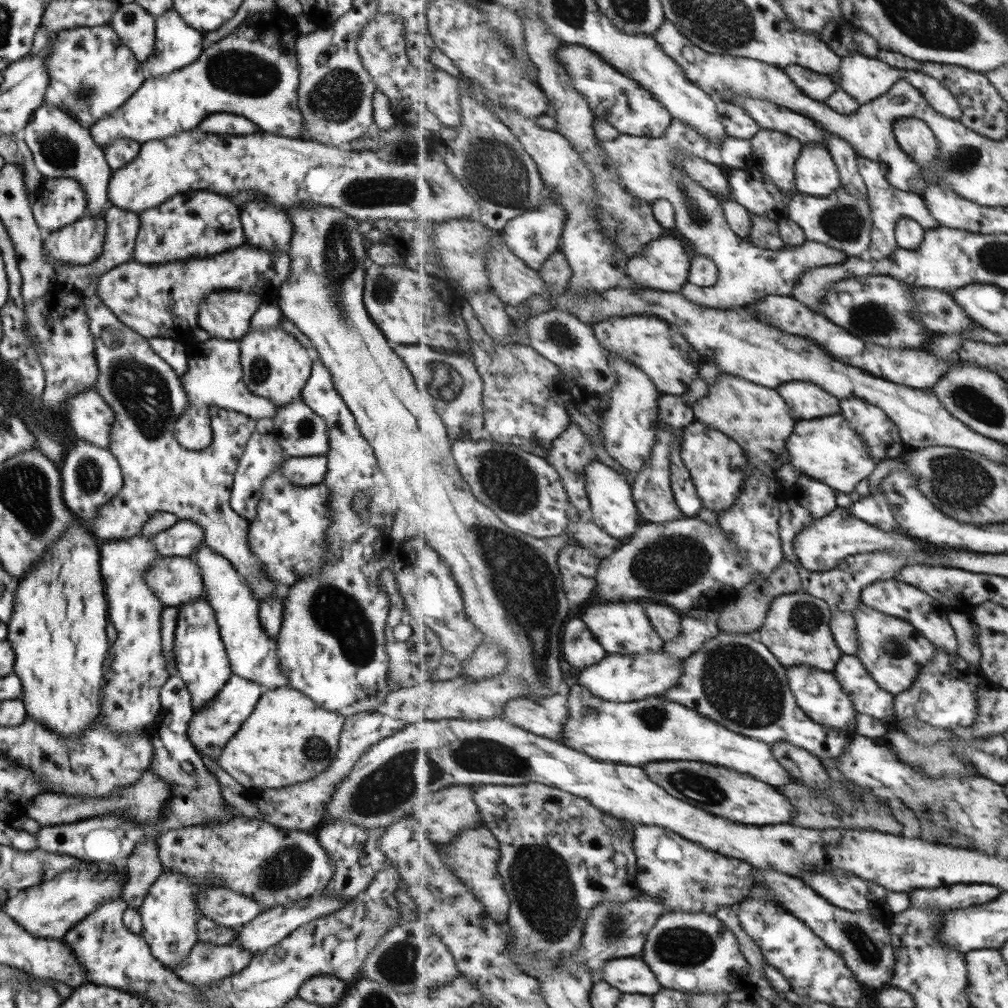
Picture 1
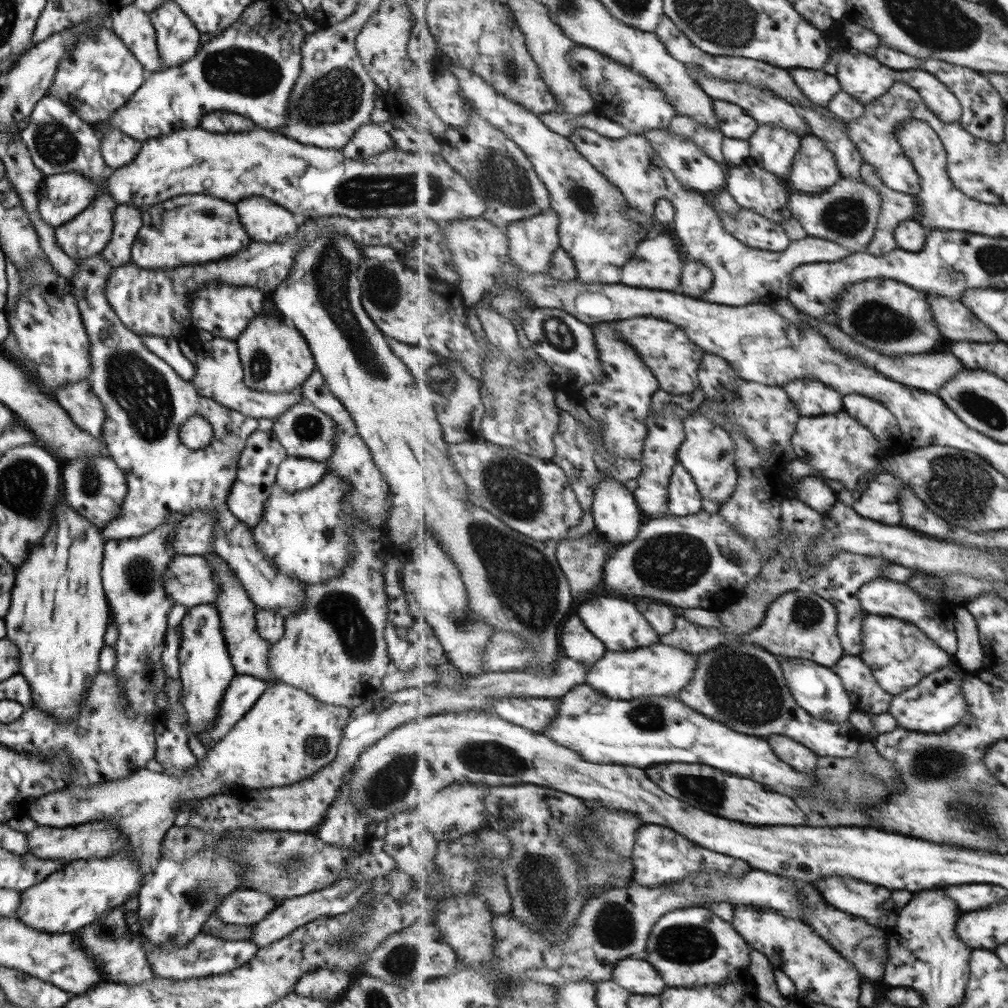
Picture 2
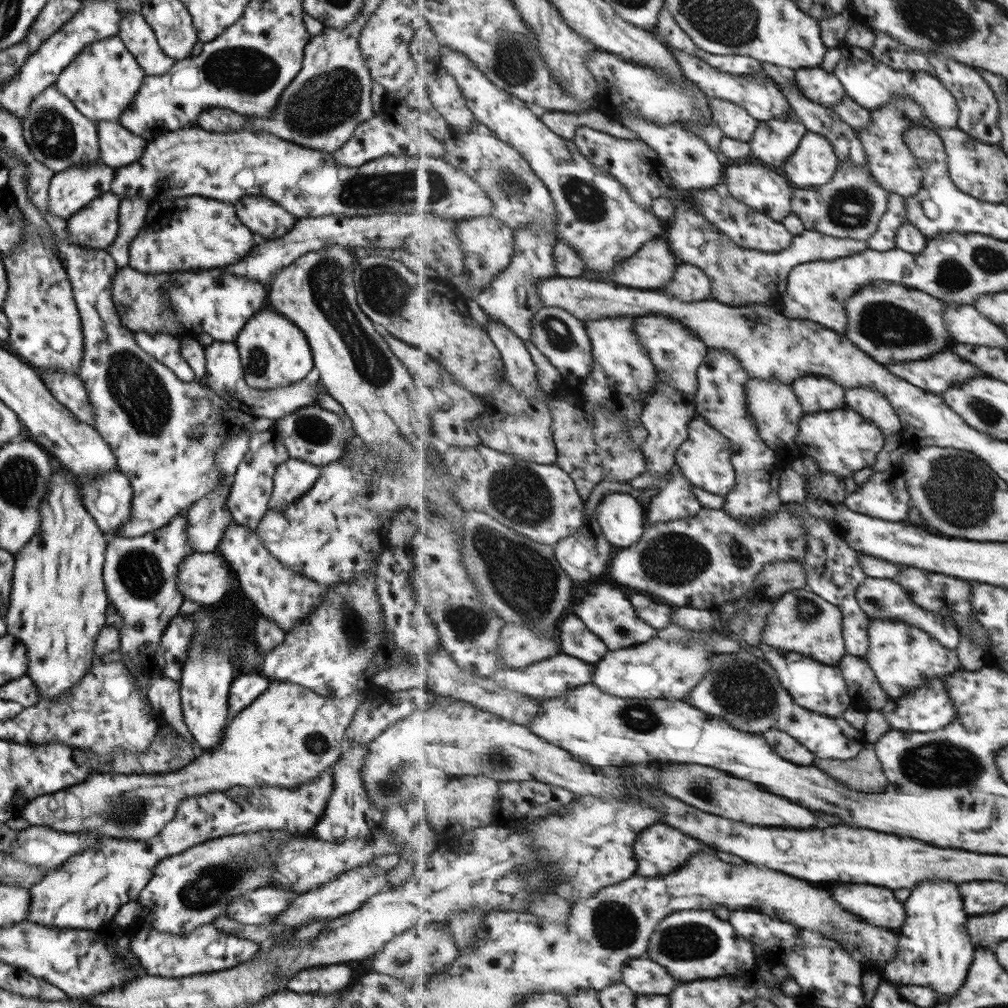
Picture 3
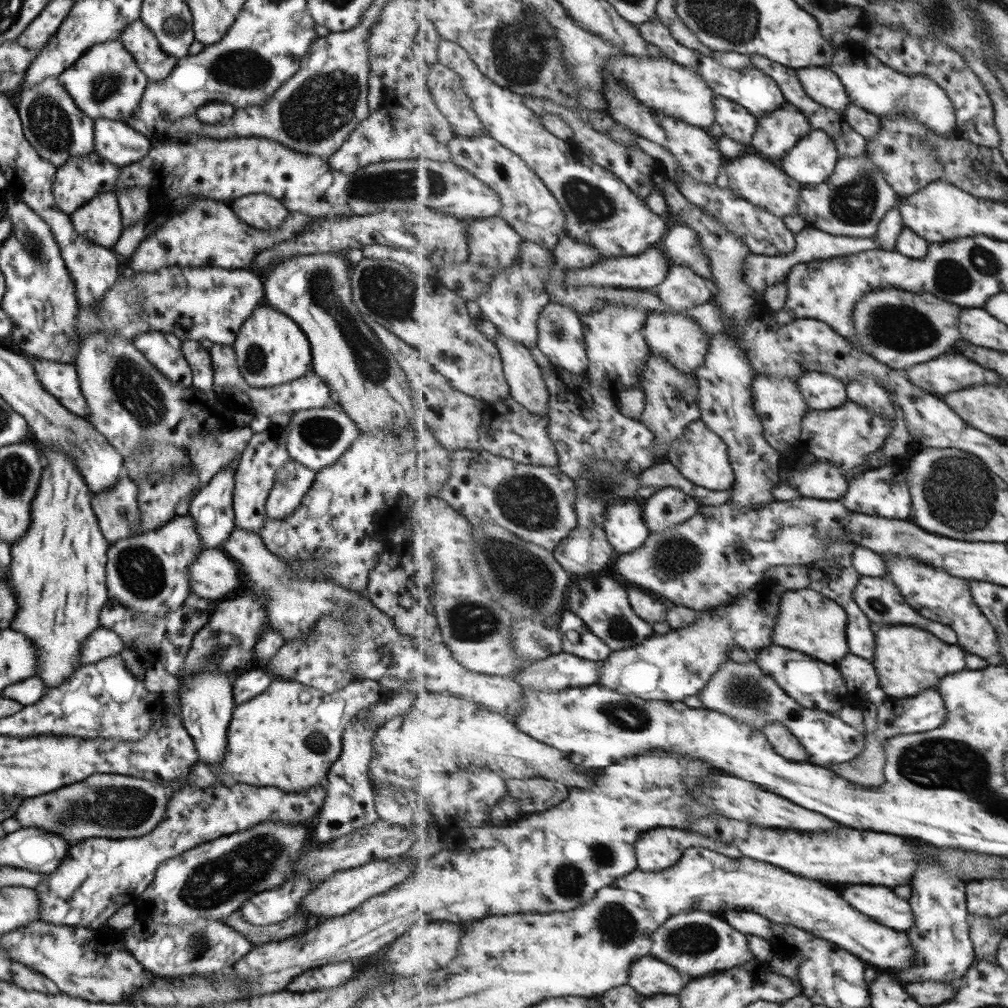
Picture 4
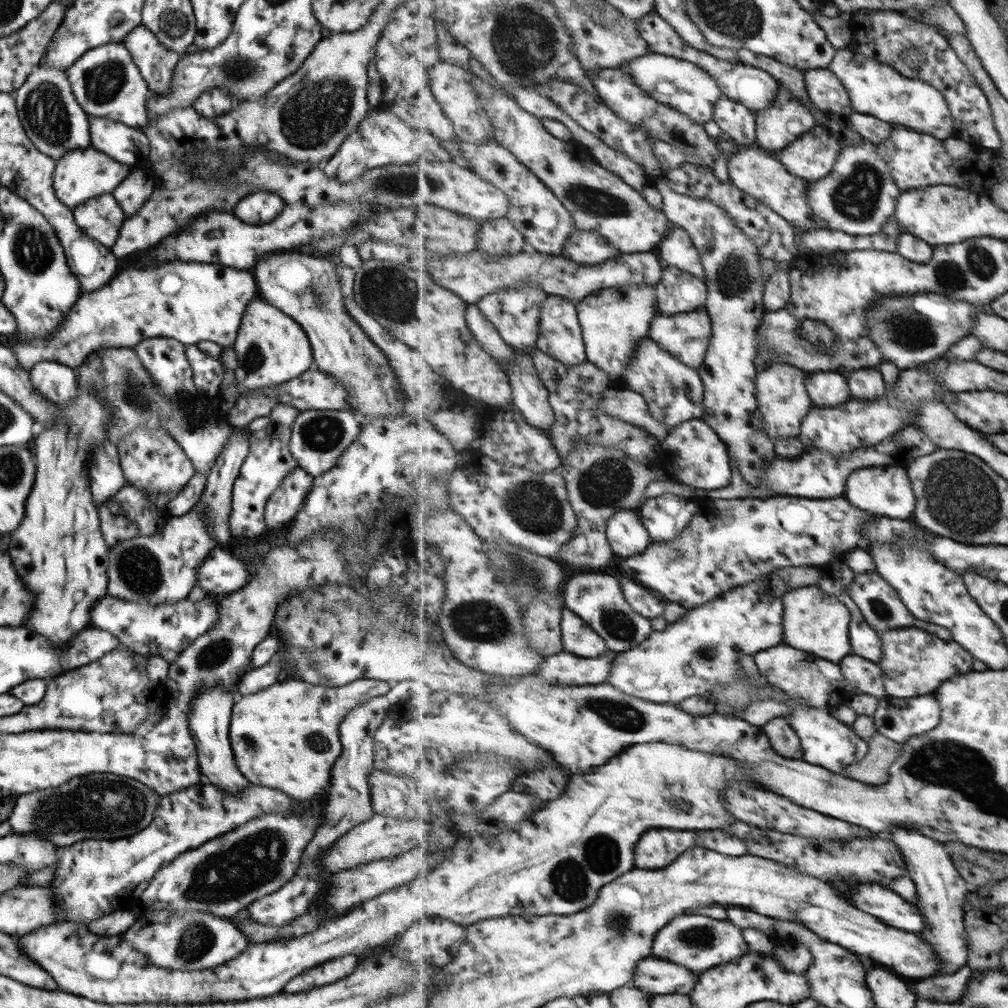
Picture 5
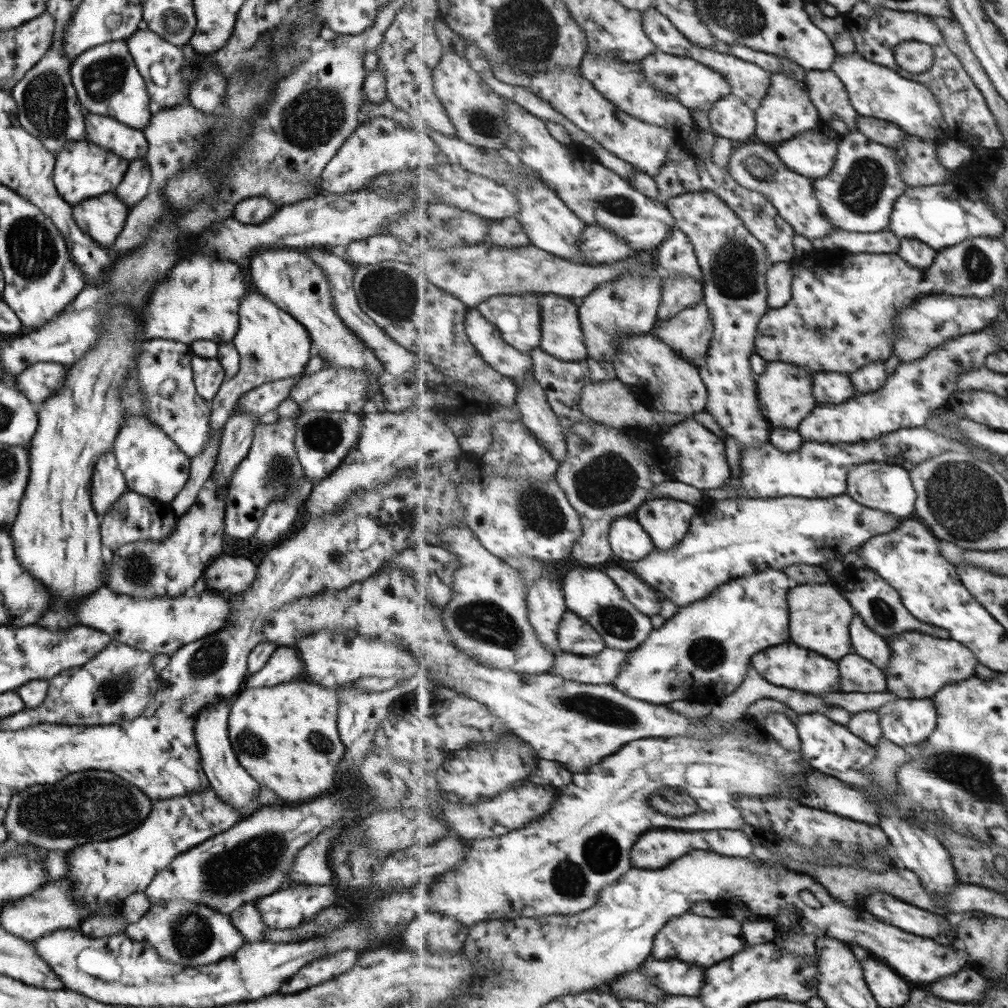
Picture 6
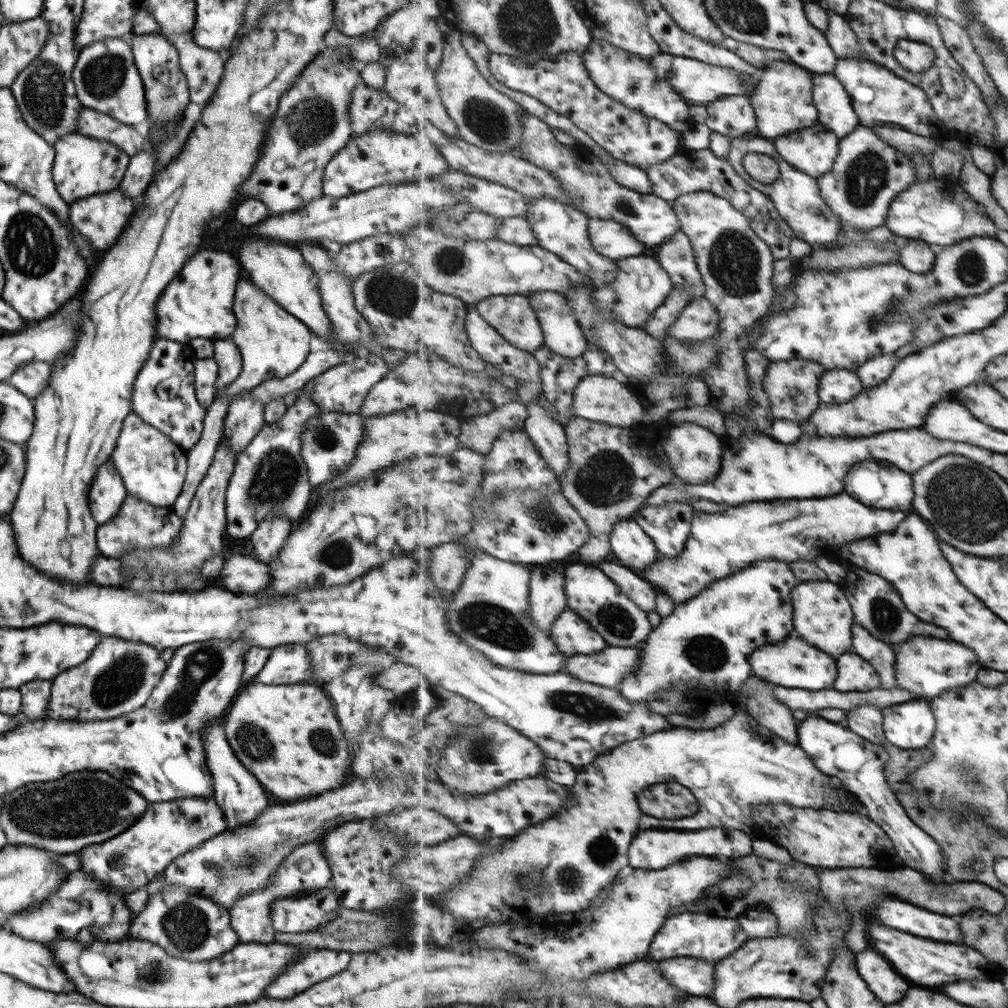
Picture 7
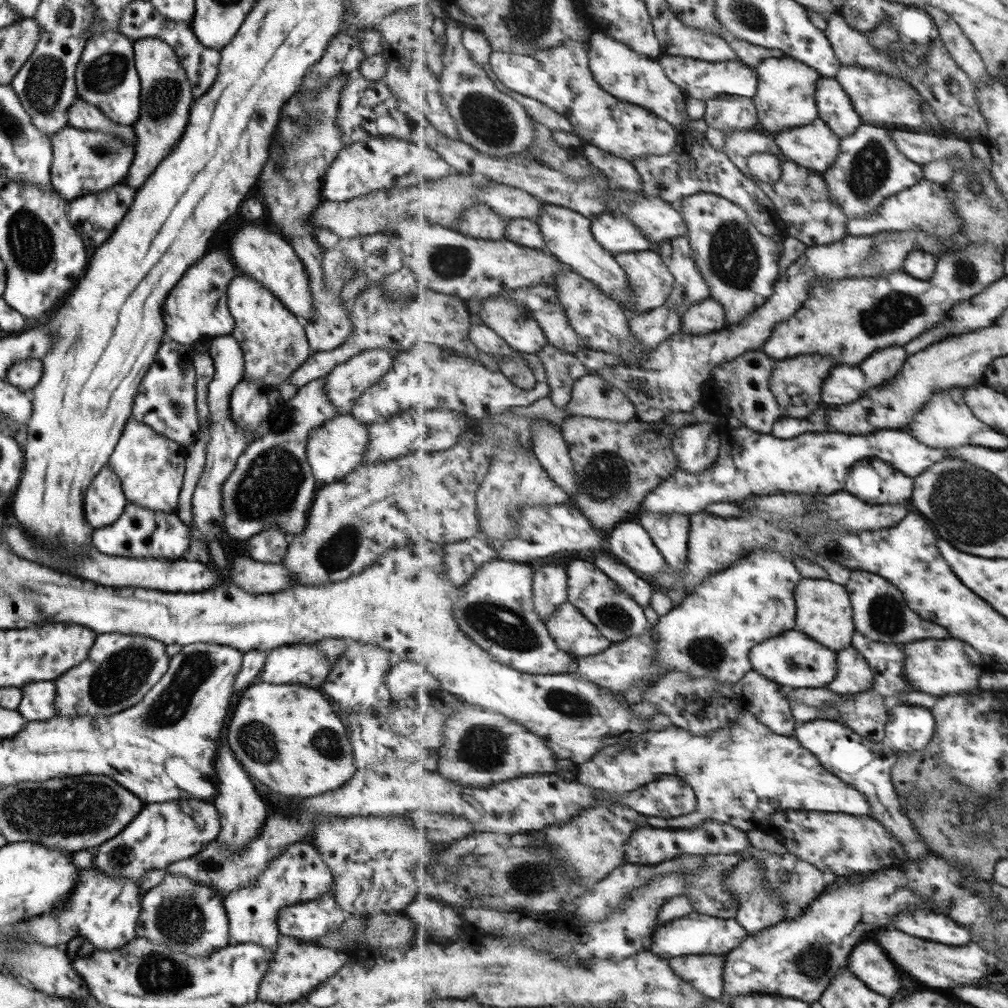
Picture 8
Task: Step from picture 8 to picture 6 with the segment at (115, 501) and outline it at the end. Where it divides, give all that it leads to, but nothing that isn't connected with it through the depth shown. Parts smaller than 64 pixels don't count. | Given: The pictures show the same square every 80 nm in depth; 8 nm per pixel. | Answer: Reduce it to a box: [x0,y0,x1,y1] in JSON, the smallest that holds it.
[90,451,127,519]

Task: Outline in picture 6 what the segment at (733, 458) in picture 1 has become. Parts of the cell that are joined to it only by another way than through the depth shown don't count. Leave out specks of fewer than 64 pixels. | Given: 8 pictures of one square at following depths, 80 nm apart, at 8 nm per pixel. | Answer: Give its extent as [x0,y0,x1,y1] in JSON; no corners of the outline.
[661,418,732,491]

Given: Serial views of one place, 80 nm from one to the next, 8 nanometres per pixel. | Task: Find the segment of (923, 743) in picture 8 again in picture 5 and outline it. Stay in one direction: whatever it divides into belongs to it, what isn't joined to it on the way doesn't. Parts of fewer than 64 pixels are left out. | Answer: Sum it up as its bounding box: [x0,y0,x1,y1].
[874,695,942,744]

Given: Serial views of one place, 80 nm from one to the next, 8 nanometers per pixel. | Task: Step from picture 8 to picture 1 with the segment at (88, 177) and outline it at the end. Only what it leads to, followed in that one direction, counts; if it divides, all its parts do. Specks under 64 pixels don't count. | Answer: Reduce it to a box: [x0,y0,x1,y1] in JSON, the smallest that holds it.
[30,177,85,233]

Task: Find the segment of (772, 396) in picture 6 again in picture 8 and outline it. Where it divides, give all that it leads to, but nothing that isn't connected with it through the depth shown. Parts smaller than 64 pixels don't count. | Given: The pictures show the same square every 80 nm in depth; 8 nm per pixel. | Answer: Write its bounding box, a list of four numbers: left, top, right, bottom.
[771,354,834,418]

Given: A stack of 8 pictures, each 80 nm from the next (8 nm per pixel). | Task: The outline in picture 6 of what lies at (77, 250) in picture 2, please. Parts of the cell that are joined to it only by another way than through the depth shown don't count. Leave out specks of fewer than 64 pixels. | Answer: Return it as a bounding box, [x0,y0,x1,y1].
[72,192,128,248]

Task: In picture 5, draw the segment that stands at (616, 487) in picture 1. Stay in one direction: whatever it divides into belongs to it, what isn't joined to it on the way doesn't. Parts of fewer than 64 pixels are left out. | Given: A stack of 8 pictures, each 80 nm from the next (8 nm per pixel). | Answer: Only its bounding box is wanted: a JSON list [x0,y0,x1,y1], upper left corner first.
[607,510,653,556]

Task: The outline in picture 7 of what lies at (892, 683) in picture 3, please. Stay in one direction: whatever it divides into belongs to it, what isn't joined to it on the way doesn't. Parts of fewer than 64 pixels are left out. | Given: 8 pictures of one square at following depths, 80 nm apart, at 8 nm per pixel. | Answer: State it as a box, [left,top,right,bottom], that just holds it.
[893,636,982,699]

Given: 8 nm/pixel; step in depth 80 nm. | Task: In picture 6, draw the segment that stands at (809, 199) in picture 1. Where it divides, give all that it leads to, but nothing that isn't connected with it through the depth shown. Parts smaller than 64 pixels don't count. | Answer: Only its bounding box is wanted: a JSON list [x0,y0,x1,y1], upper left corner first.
[814,130,908,232]

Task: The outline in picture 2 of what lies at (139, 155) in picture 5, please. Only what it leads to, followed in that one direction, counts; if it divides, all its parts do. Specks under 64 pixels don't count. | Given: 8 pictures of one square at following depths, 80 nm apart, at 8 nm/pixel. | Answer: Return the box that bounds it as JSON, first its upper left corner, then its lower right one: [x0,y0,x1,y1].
[100,126,141,171]

